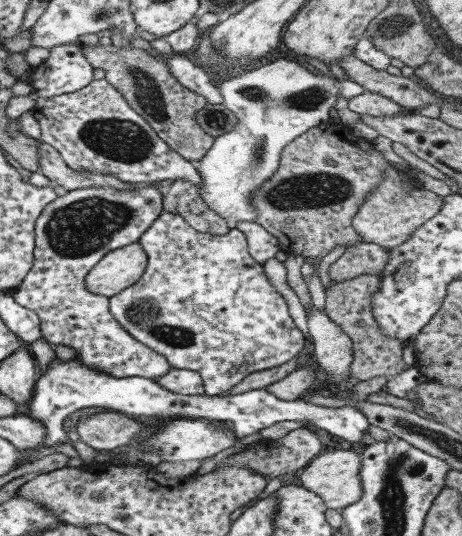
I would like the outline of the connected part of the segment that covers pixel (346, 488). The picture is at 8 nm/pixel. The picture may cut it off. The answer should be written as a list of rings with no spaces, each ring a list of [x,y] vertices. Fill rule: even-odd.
[[[329,449],[323,454],[313,457],[296,474],[296,483],[314,492],[325,505],[325,508],[341,510],[348,504],[353,504],[361,496],[361,485],[358,477],[360,467],[359,454],[351,450]]]

